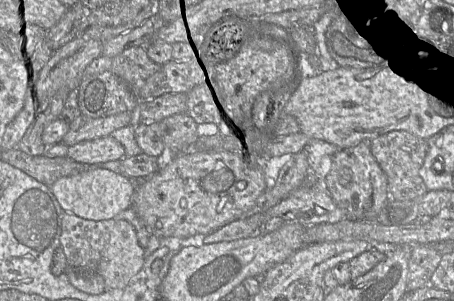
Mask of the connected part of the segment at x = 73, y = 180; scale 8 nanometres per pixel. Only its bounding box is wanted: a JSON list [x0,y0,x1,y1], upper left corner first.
[50,168,136,220]

